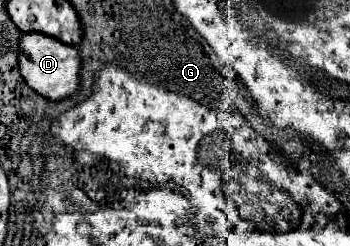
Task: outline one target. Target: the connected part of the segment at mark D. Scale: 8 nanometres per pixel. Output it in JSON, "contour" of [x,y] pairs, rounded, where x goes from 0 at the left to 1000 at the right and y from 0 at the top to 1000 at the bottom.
{"contour":[[[66,134],[54,191],[60,191],[54,280],[66,297],[66,321],[111,386],[123,386],[140,411],[180,411],[226,362],[237,264],[231,264],[220,191],[203,191],[134,142],[100,142],[100,134]]]}

